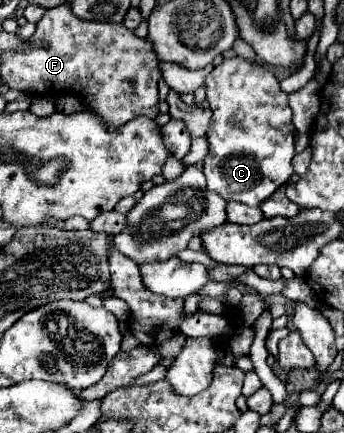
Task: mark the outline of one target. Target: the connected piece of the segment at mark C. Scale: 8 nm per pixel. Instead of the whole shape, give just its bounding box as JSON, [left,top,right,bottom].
[204,57,295,207]

